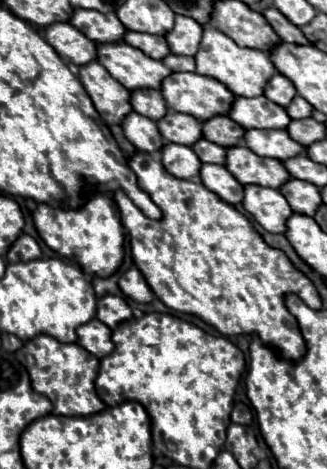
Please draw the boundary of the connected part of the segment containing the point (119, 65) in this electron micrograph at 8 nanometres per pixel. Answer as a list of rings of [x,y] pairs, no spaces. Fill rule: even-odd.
[[[124,41],[98,45],[98,63],[102,63],[128,91],[160,89],[160,83],[172,75],[162,61],[144,55],[140,49],[134,49]]]

